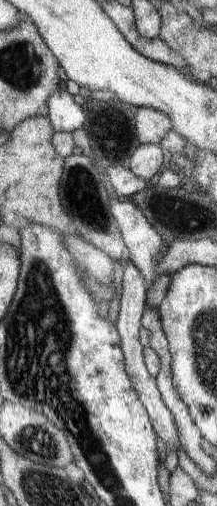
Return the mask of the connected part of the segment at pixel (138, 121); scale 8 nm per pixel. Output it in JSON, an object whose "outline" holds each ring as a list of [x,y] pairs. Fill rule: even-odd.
{"outline":[[[135,108],[135,135],[140,144],[159,144],[171,128],[171,122],[163,113],[153,108]]]}

